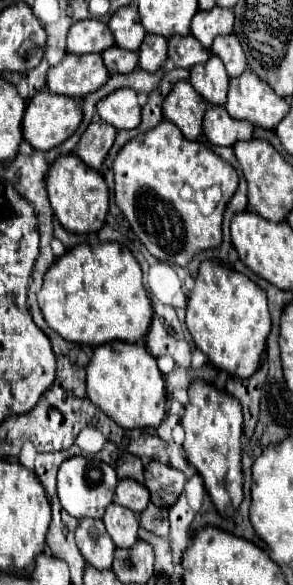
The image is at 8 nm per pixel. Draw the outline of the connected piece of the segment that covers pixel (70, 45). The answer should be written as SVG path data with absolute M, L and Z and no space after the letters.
M99 19L77 21L67 33L67 51L75 55L103 53L111 45L115 45L115 39L109 27Z

